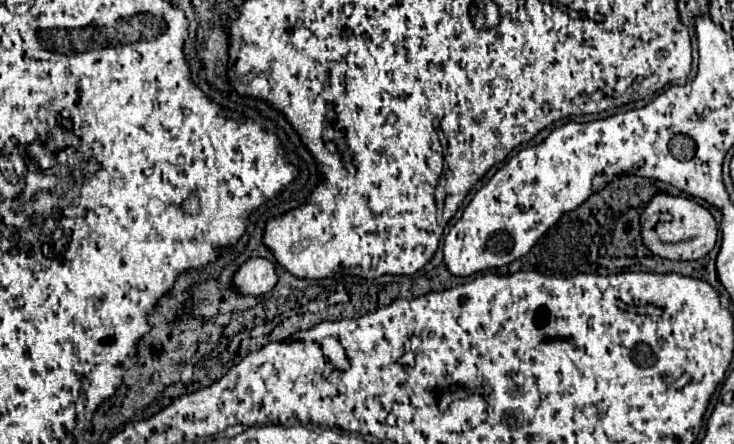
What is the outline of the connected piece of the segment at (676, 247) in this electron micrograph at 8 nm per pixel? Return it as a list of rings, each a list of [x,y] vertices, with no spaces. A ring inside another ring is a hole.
[[[656,194],[650,200],[650,204],[644,208],[642,222],[654,214],[668,214],[670,220],[656,224],[656,228],[652,228],[652,230],[642,228],[644,244],[652,254],[658,254],[668,260],[698,260],[698,258],[706,256],[716,246],[716,238],[718,238],[716,220],[704,206],[696,204],[694,200],[688,200],[682,196]]]

